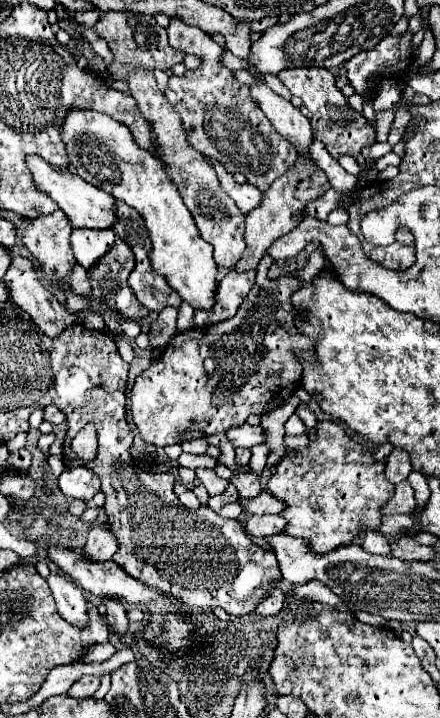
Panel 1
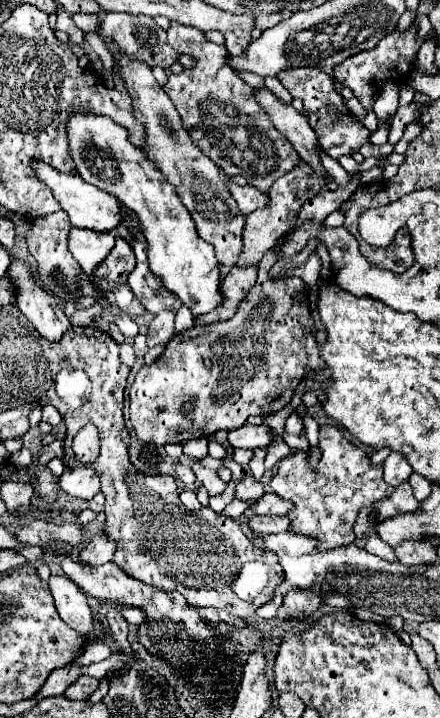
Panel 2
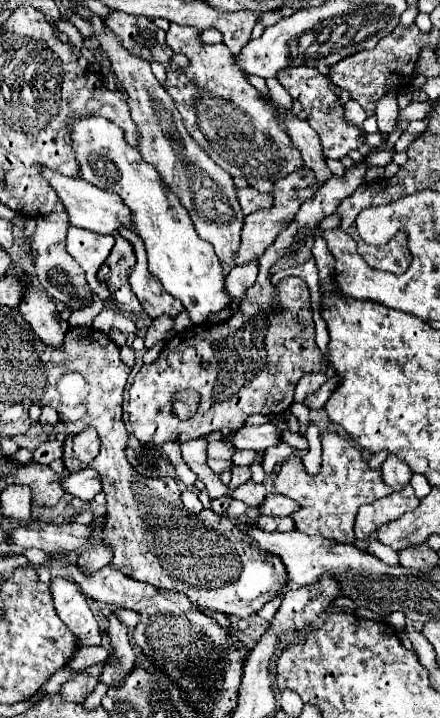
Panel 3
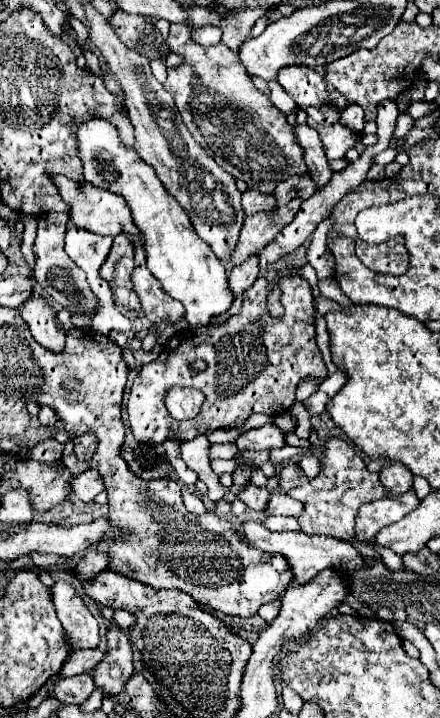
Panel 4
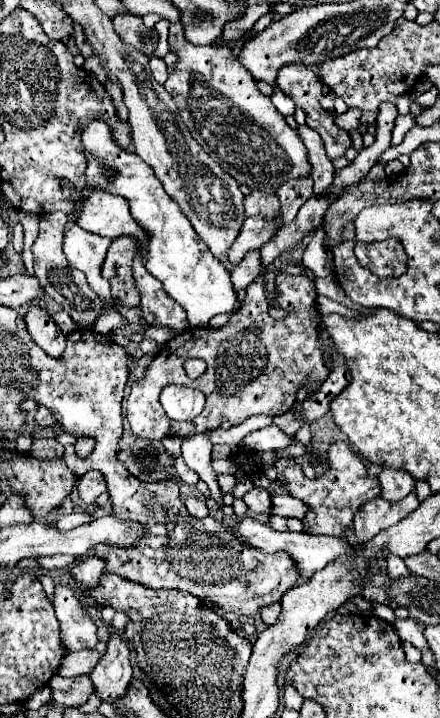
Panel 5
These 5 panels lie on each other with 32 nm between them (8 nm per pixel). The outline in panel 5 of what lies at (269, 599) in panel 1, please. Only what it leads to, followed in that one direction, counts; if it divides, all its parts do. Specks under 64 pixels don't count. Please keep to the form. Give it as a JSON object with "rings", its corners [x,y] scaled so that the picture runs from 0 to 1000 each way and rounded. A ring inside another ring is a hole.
{"rings":[[[636,838],[614,841],[614,844],[600,844],[600,847],[591,850],[591,858],[595,858],[595,864],[600,864],[605,869],[623,869],[632,855],[636,855]]]}

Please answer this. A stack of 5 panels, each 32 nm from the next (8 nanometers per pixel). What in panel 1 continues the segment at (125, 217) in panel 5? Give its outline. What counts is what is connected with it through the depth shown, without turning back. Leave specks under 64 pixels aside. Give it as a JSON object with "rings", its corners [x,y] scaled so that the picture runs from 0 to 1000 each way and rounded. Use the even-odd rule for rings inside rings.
{"rings":[[[77,214],[59,217],[59,231],[73,240],[73,251],[77,251],[82,265],[109,270],[132,284],[132,290],[155,301],[155,306],[164,309],[168,318],[236,320],[236,318],[250,318],[259,312],[259,306],[264,306],[259,276],[250,270],[241,270],[236,265],[200,256],[195,251],[186,251],[182,245],[173,245],[155,237],[141,237],[132,231],[109,228],[95,217],[77,217]]]}

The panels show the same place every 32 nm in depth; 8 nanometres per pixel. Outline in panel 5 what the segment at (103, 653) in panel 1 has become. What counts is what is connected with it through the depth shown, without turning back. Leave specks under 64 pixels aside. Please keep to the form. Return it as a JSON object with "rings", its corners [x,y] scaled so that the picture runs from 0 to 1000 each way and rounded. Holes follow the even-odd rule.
{"rings":[[[177,905],[145,914],[145,925],[136,925],[136,942],[186,942],[205,939],[209,930],[223,925],[232,911],[223,905]]]}

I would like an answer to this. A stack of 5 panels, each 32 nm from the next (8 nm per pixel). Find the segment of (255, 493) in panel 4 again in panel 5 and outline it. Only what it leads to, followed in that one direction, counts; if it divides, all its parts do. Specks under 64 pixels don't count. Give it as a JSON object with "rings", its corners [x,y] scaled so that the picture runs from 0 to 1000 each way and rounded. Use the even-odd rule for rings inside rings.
{"rings":[[[573,680],[550,691],[550,696],[568,710],[614,716],[614,685],[605,680]]]}

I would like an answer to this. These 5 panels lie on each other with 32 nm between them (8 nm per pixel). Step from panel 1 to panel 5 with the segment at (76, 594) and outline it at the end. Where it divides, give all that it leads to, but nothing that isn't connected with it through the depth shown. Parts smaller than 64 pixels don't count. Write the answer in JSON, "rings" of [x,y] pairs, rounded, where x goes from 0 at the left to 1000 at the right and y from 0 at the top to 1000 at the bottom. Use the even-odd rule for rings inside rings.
{"rings":[[[145,811],[127,813],[118,841],[127,850],[127,861],[136,864],[141,891],[155,908],[218,903],[223,897],[218,866],[200,858],[182,833],[168,827],[168,822],[155,813]]]}

